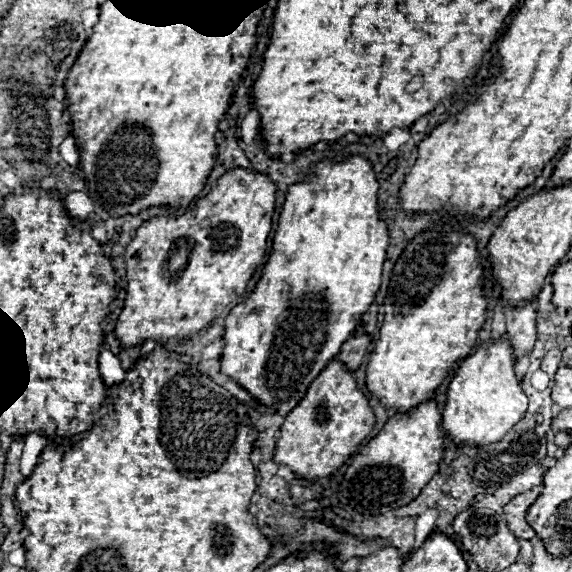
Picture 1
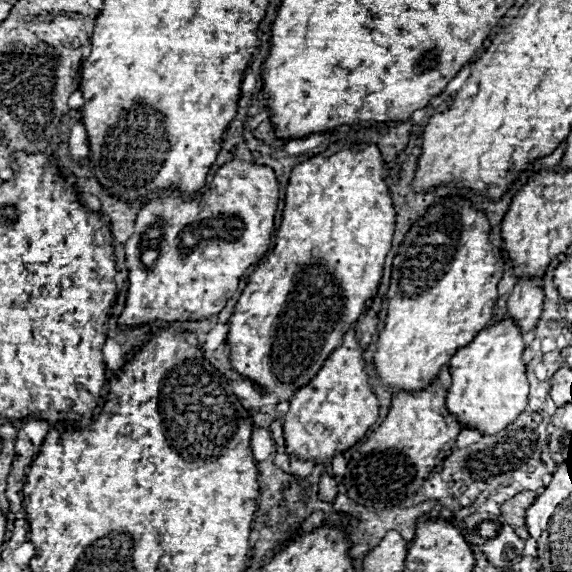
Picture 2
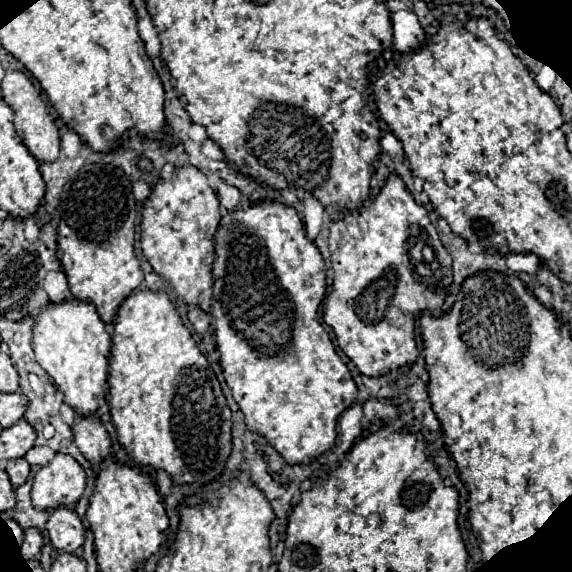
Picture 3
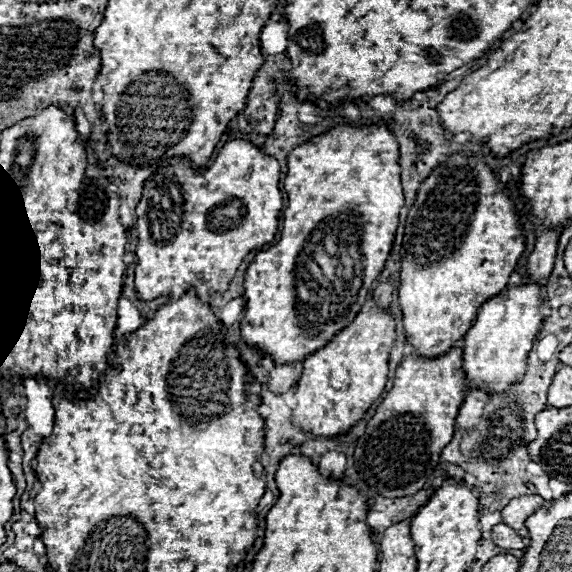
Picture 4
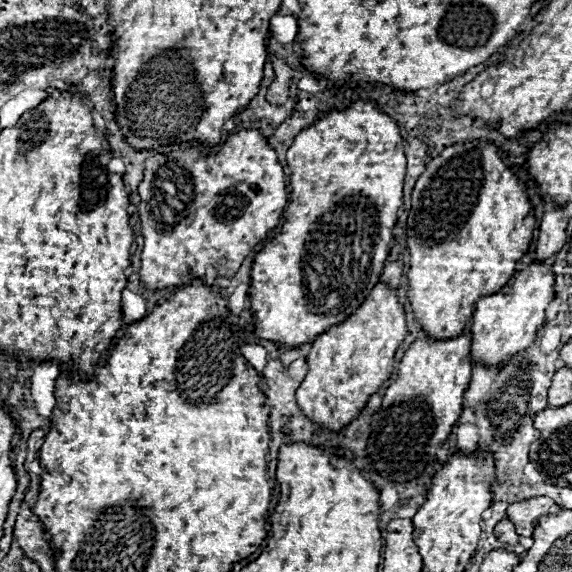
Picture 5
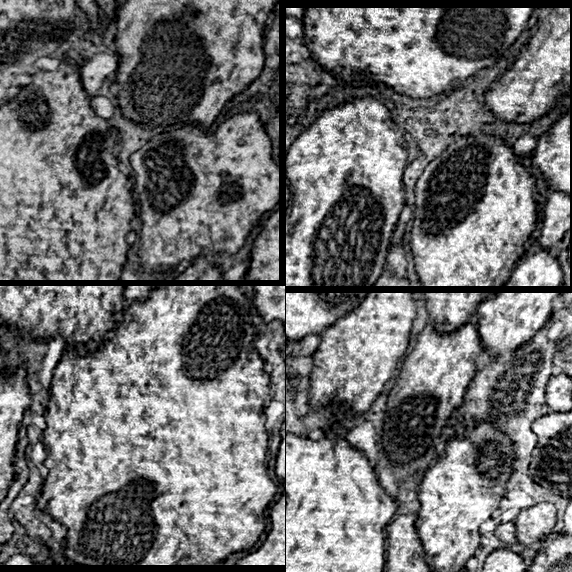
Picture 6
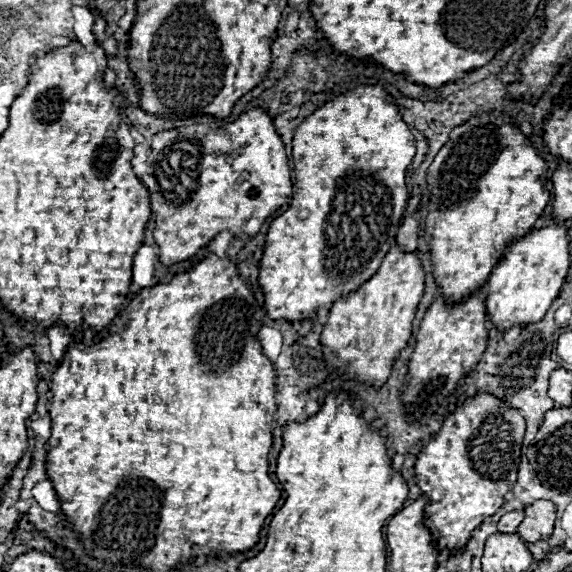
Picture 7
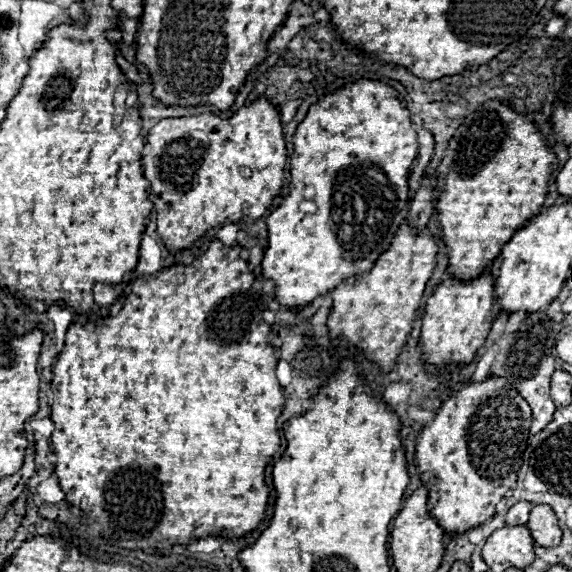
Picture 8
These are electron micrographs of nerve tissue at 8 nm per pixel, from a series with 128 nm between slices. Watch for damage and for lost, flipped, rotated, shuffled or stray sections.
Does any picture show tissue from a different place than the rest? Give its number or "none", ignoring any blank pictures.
none

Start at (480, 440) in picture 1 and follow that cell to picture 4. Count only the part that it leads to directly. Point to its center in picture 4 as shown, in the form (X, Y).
(496, 354)

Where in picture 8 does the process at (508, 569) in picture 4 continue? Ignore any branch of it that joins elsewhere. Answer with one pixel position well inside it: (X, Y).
(511, 547)

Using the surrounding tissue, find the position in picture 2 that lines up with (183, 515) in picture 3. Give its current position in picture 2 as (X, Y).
(506, 165)

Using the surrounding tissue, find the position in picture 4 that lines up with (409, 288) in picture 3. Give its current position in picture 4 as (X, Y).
(189, 210)

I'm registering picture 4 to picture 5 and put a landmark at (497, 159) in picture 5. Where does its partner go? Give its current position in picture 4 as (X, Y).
(497, 159)

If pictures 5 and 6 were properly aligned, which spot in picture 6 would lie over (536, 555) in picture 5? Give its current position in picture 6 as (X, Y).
(536, 562)

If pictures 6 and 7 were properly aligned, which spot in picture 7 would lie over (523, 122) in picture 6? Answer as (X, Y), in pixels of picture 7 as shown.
(525, 115)

